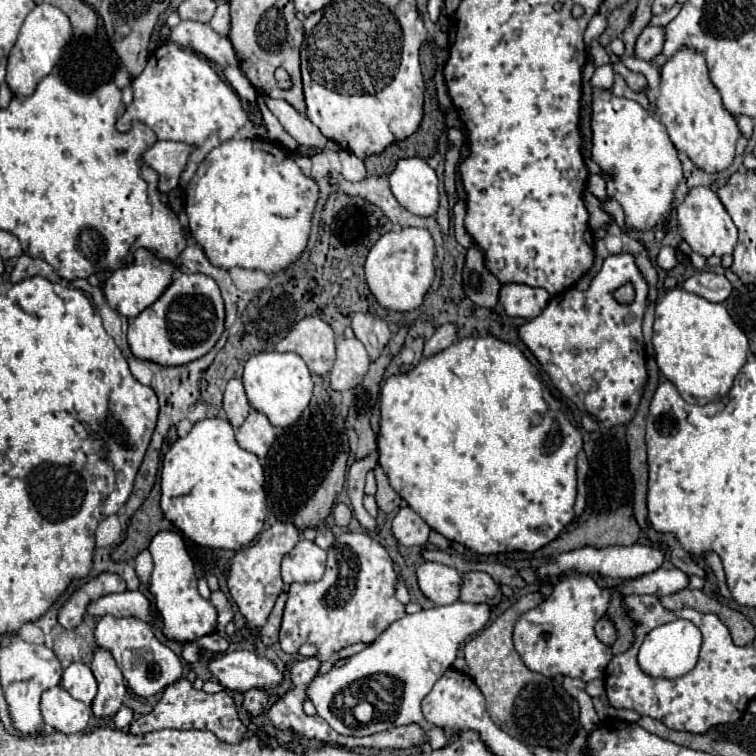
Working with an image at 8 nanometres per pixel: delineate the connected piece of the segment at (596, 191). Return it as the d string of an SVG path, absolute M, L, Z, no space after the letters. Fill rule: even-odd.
M594 174L594 176L588 176L588 182L586 182L586 188L596 196L596 198L600 198L600 200L604 200L604 198L608 198L608 194L606 194L606 182L602 180L602 176L600 174Z

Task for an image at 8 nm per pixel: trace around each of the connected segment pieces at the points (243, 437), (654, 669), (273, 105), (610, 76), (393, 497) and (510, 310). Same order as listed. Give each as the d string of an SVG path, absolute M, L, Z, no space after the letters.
M250 410L244 424L236 430L238 446L244 448L246 452L256 454L258 458L264 458L268 454L270 446L274 444L274 438L276 438L274 426L264 414L256 410Z
M678 619L649 632L640 646L638 664L640 664L642 672L652 678L670 678L670 680L680 678L680 676L688 674L688 670L692 670L692 666L696 666L700 646L702 646L700 630L692 622Z
M266 98L268 108L272 110L272 114L280 120L280 124L284 126L284 130L298 142L304 146L312 146L312 148L322 148L322 150L330 150L330 152L338 152L340 146L336 142L332 142L330 138L326 140L324 134L320 134L320 130L298 110L294 110L286 100L274 100L274 98Z
M604 64L600 68L594 70L594 76L590 80L590 84L594 88L602 88L602 90L610 90L612 84L614 84L614 70L612 70L612 64Z
M380 466L374 468L374 476L376 476L376 484L378 484L378 490L376 490L376 502L378 502L378 508L384 510L384 512L392 512L400 506L400 496L390 488L388 484L388 478L386 474L382 472Z
M502 284L500 302L508 316L534 318L548 304L550 294L544 288L532 288L524 284Z

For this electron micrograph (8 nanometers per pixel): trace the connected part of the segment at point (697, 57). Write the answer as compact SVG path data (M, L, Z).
M680 48L664 64L660 72L660 96L656 100L656 108L676 150L684 152L700 170L720 172L732 164L740 130L734 116L722 106L722 98L710 82L706 60L700 52Z

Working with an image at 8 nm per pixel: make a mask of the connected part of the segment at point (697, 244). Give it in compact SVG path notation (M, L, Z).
M704 186L692 188L690 194L686 196L686 200L678 206L678 232L690 244L690 248L704 258L732 254L736 248L736 242L738 242L738 230L736 230L730 214L726 212L724 204L720 202L718 194Z

